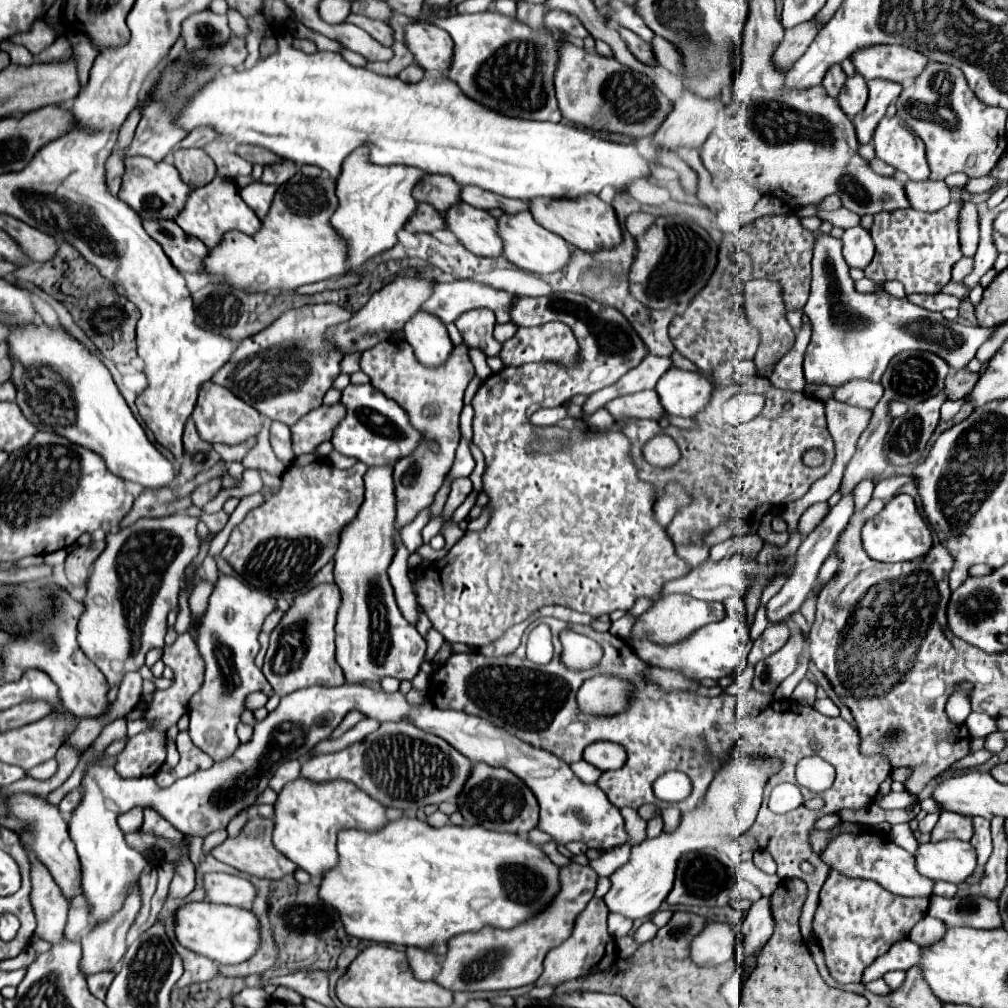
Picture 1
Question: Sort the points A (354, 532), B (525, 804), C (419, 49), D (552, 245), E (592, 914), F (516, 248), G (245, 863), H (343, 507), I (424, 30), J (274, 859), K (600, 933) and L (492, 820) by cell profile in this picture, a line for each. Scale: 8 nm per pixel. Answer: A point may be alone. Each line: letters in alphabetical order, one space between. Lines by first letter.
A
B L
C I
D F
E K
G J
H

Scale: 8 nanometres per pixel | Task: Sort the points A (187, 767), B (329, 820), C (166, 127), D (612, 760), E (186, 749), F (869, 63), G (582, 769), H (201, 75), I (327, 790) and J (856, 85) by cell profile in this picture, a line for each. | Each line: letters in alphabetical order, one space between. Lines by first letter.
A E
B I
C H
D
F
G
J

